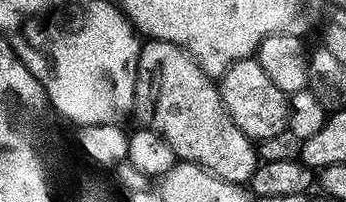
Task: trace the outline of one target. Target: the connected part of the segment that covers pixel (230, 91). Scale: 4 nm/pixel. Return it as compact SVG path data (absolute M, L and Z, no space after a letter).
M255 56L233 63L218 78L218 88L230 119L234 119L236 126L253 142L270 139L270 135L278 135L278 131L288 127L288 94L274 87Z

